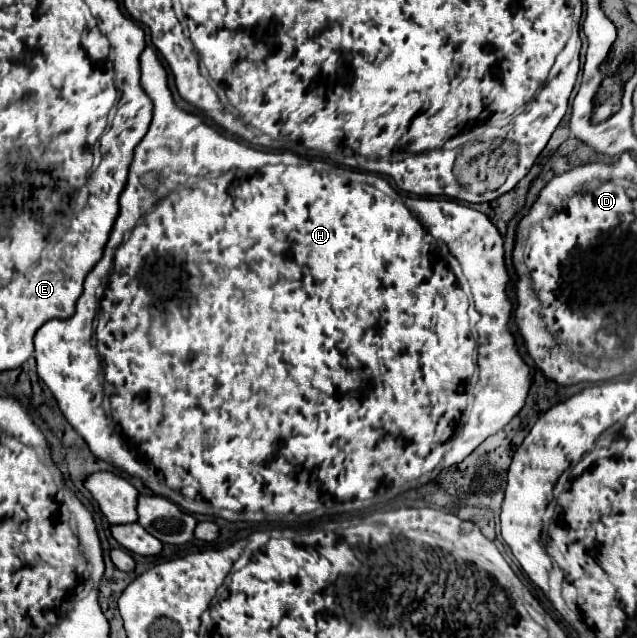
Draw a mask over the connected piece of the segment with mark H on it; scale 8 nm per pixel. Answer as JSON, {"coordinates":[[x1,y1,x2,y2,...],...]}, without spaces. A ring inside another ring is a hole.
{"coordinates":[[147,45,139,60,142,65,142,87,154,101,154,119,146,137,134,151,127,183,120,195,120,215,114,227,120,231,132,231,132,237,116,250,114,269,108,278,110,285,106,285,104,299,100,301,100,323,96,327,96,335,92,319,96,317,98,301,94,301,94,305,78,305,77,301,74,317,66,321,52,319,34,335,38,375,56,397,58,407,68,423,88,443,90,451,108,463,114,461,112,455,122,453,120,449,128,451,128,459,138,465,142,477,148,479,150,475,150,479,158,479,152,491,156,495,168,497,190,513,222,515,218,513,220,509,232,509,236,513,262,511,266,513,268,521,280,520,288,513,302,515,312,511,316,511,317,518,334,517,344,512,368,509,372,504,388,502,400,493,432,481,442,469,462,461,462,457,470,455,476,445,498,433,514,415,518,415,530,389,530,367,522,359,516,347,516,337,508,327,512,315,512,301,508,297,510,275,504,263,504,239,496,225,484,213,460,205,458,201,420,197,402,199,398,193,386,193,386,187,380,187,376,181,366,181,364,177,356,181,350,179,346,171,342,175,334,173,330,171,331,165,324,162,308,160,290,151,256,150,238,143,236,139,220,135,198,115,186,113,174,103,168,89,166,69,152,47],[442,243,446,243,448,253,458,259,464,275,468,277,474,305,480,313,476,339,480,369,478,381,472,390,474,401,468,417,468,383,474,373,474,337,470,333,466,315,466,295,446,263]]}

